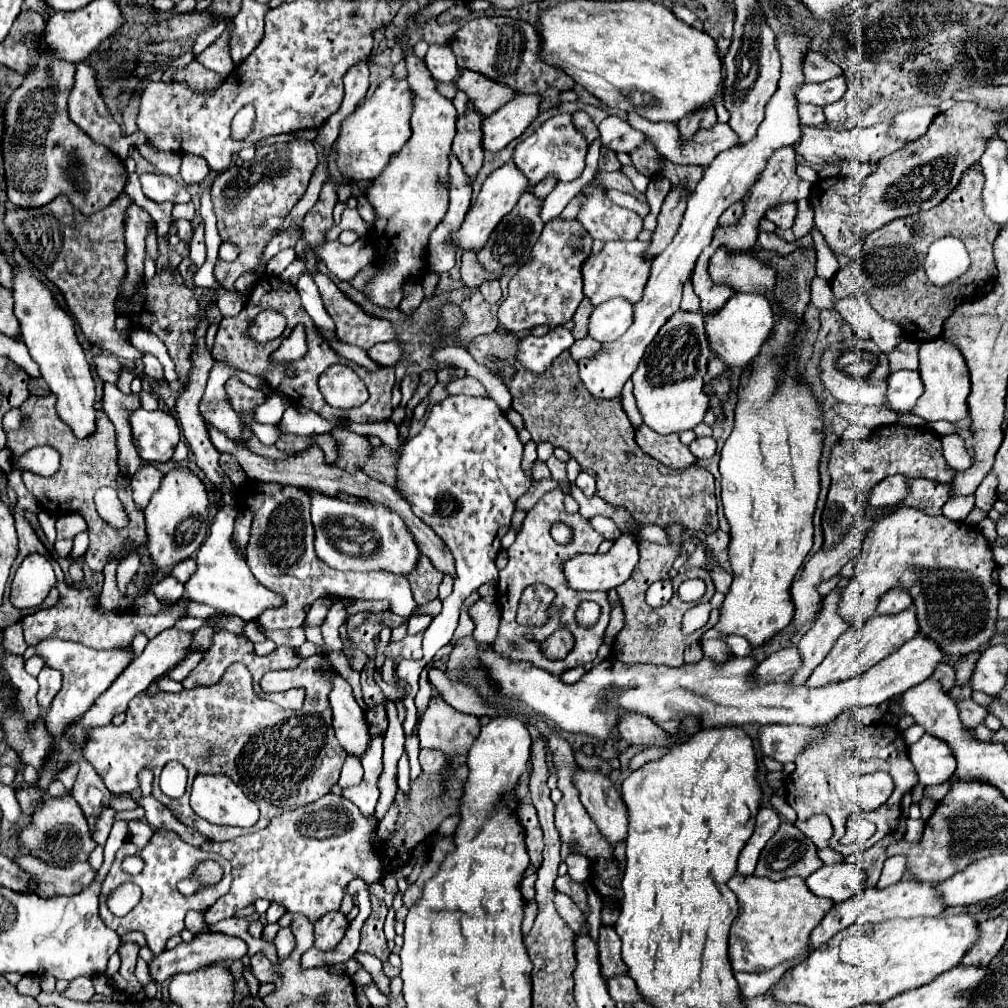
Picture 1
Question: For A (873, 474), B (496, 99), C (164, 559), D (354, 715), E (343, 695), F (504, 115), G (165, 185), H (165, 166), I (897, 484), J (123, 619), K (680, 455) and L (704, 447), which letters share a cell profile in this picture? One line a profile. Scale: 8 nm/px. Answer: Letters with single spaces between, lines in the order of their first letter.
A
B
C
D E
F
G
H
I
J
K
L

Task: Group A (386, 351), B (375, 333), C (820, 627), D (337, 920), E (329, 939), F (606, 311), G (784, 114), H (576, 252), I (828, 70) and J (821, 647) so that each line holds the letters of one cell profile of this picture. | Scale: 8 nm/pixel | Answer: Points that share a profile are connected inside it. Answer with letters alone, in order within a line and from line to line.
A
B
C J
D E
F
G
H
I

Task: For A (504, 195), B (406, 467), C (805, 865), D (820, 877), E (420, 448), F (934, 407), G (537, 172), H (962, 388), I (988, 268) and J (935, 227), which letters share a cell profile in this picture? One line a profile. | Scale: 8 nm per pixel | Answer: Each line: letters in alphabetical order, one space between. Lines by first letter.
A
B E
C
D
F H
G
I J

